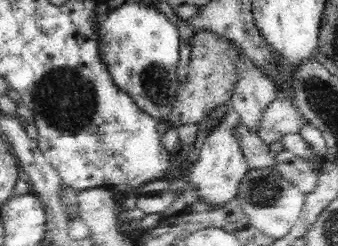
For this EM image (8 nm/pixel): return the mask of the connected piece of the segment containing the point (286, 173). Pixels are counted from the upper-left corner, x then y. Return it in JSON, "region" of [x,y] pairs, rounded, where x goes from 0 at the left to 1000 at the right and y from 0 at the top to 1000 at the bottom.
{"region":[[[846,606],[817,622],[814,634],[825,711],[870,748],[902,793],[929,780],[944,736],[938,695],[926,691],[929,663],[917,663]]]}

